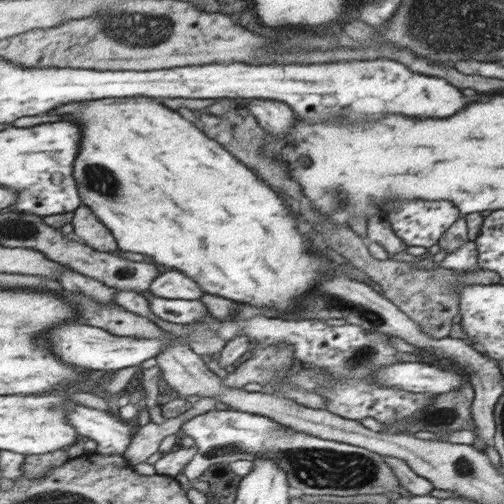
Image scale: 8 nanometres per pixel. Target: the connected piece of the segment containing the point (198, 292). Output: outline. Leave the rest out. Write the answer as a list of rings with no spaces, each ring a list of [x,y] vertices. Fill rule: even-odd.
[[[172,269],[160,273],[151,282],[148,294],[170,300],[198,300],[205,295],[205,290],[189,276]]]

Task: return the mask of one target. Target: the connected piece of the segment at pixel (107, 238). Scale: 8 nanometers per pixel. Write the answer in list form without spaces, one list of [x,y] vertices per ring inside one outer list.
[[[84,203],[73,213],[71,224],[72,237],[92,246],[94,250],[112,253],[119,249],[114,235]]]

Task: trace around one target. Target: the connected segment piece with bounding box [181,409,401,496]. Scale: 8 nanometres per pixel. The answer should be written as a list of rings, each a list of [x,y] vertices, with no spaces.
[[[215,409],[186,420],[181,430],[196,443],[196,455],[184,467],[183,474],[188,478],[204,474],[208,467],[217,463],[228,464],[238,460],[254,462],[262,458],[274,460],[279,469],[287,472],[289,482],[297,493],[308,496],[381,495],[401,486],[398,476],[384,463],[384,457],[380,454],[336,440],[298,433],[258,414]]]

